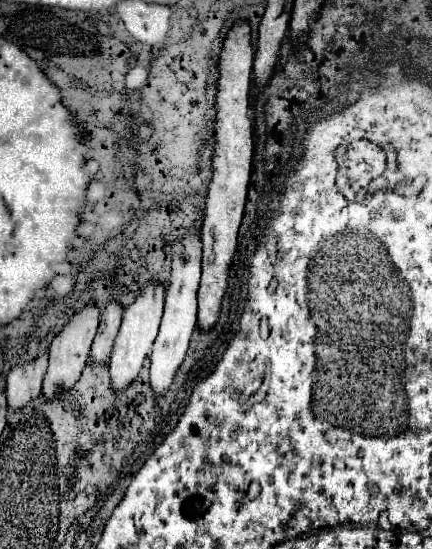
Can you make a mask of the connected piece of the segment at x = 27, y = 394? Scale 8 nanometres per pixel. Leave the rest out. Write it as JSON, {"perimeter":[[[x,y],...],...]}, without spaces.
{"perimeter":[[[48,352],[36,356],[30,362],[14,366],[8,372],[6,396],[8,396],[8,406],[12,406],[12,410],[16,410],[18,406],[24,406],[32,398],[40,396],[46,366],[48,366]]]}

